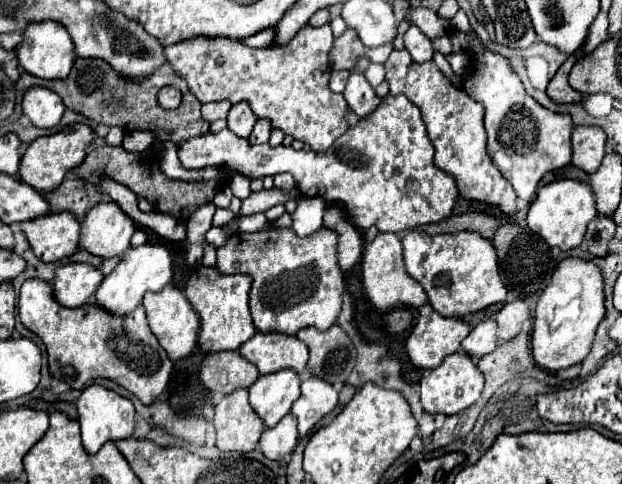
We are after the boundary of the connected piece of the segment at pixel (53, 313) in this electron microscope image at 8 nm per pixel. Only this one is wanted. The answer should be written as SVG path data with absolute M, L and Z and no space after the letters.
M28 279L18 295L18 313L22 323L44 341L52 377L68 383L72 389L82 389L90 379L106 377L134 393L144 405L150 405L168 385L172 365L152 335L142 305L130 315L108 313L96 303L68 309L56 301L48 281Z

